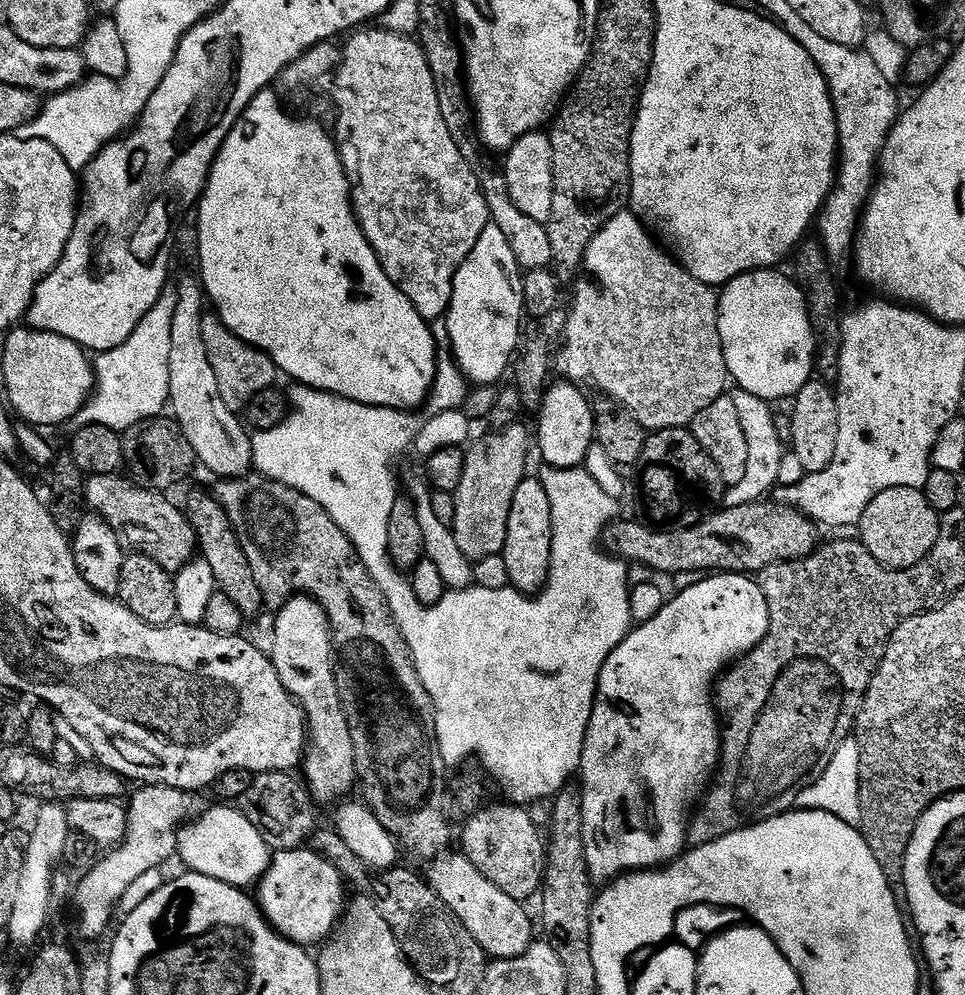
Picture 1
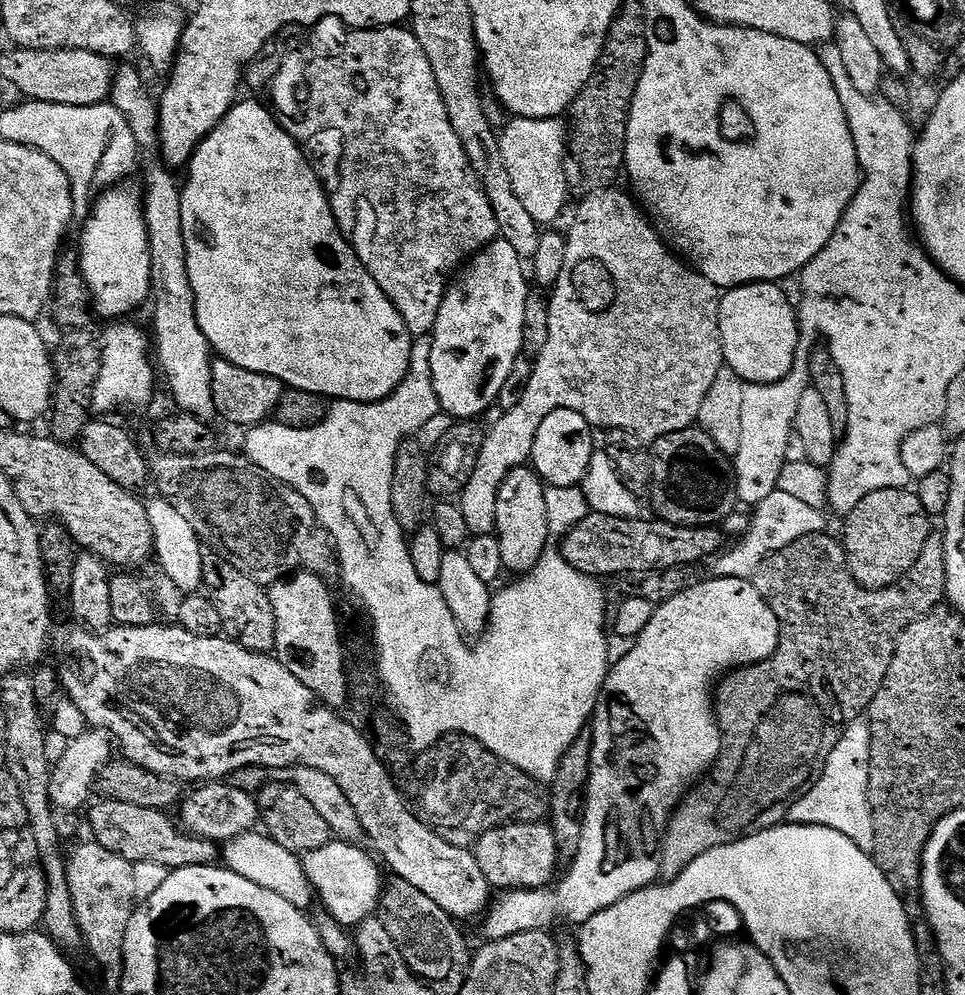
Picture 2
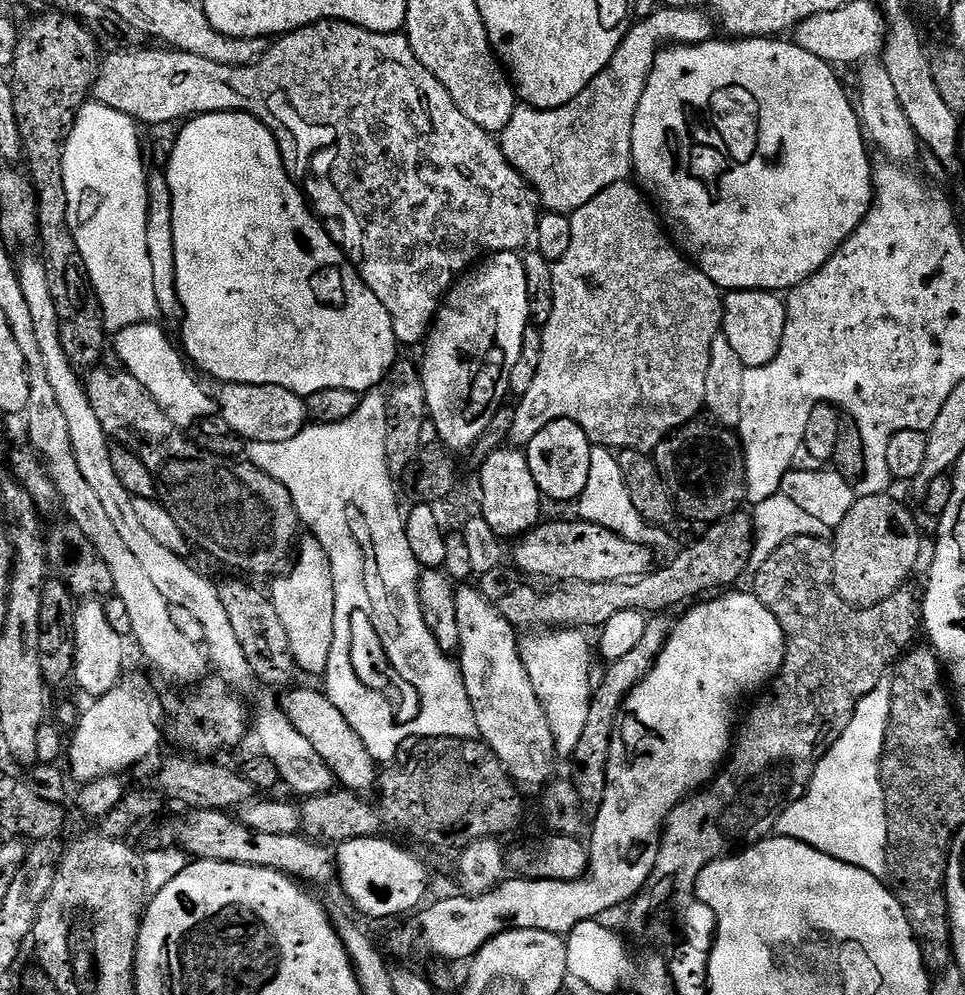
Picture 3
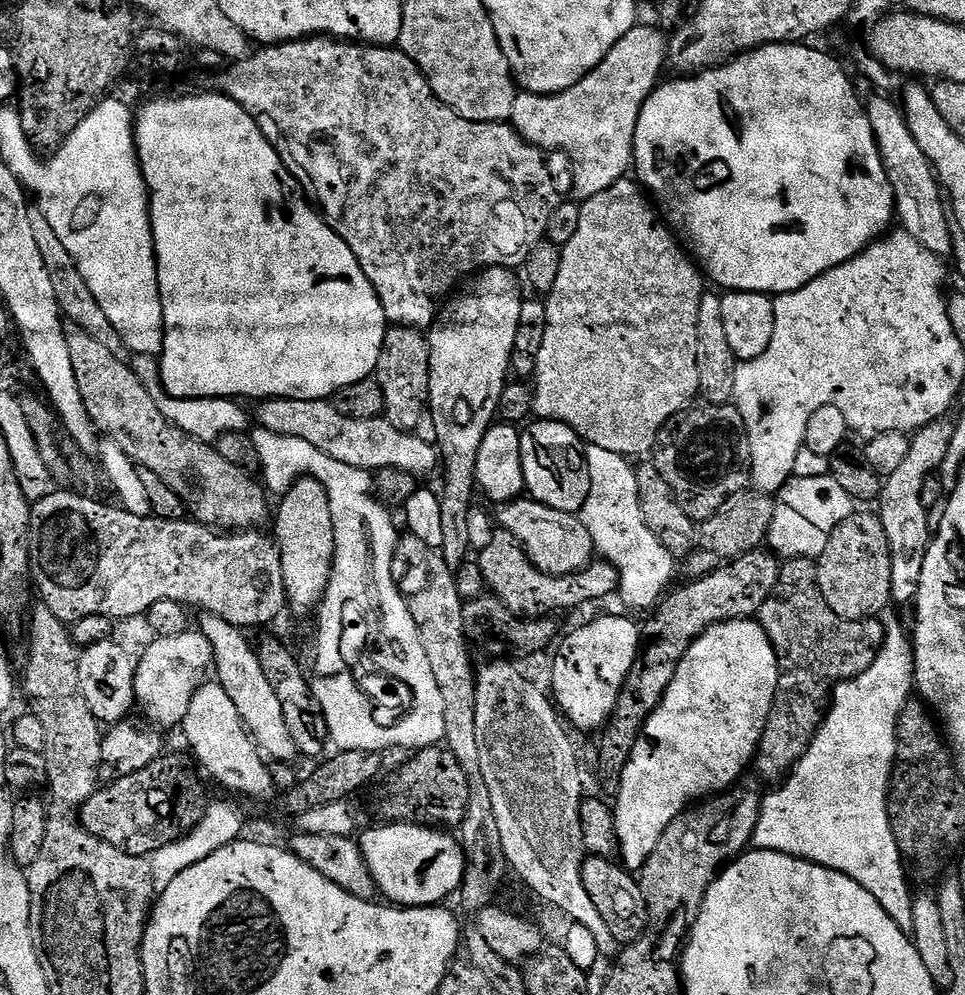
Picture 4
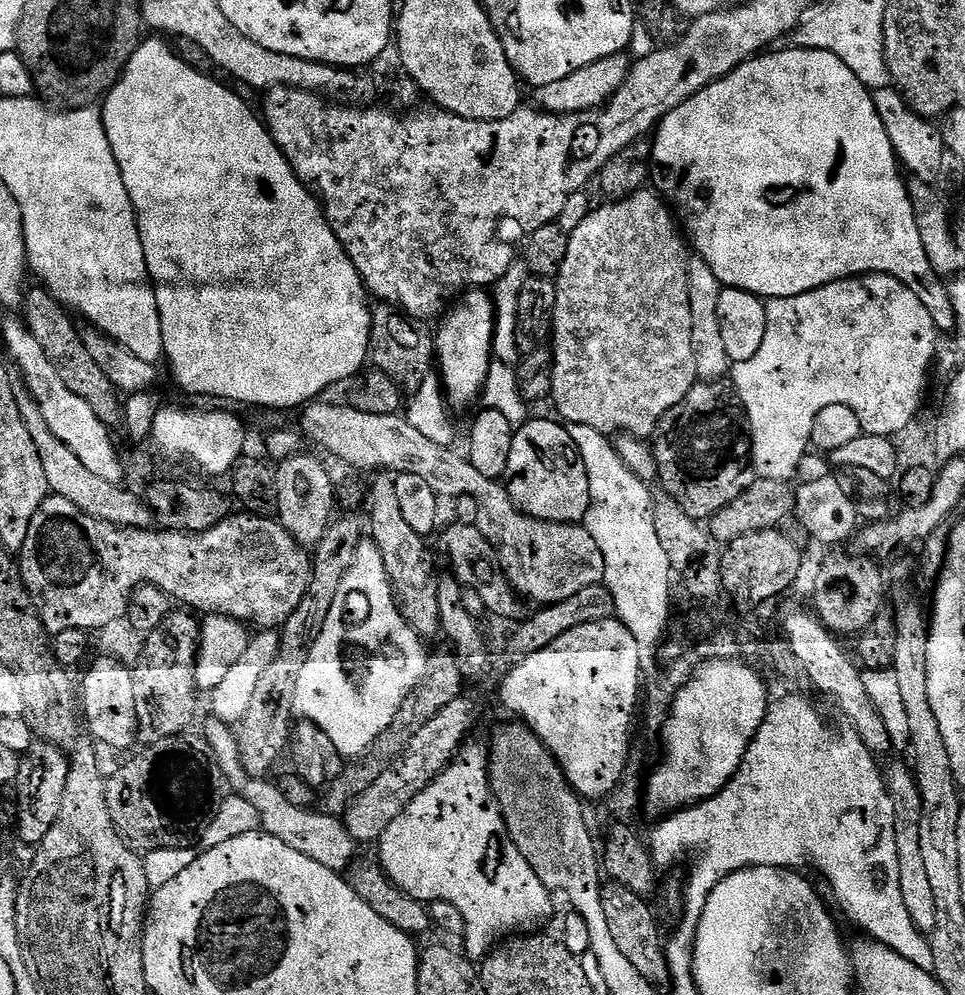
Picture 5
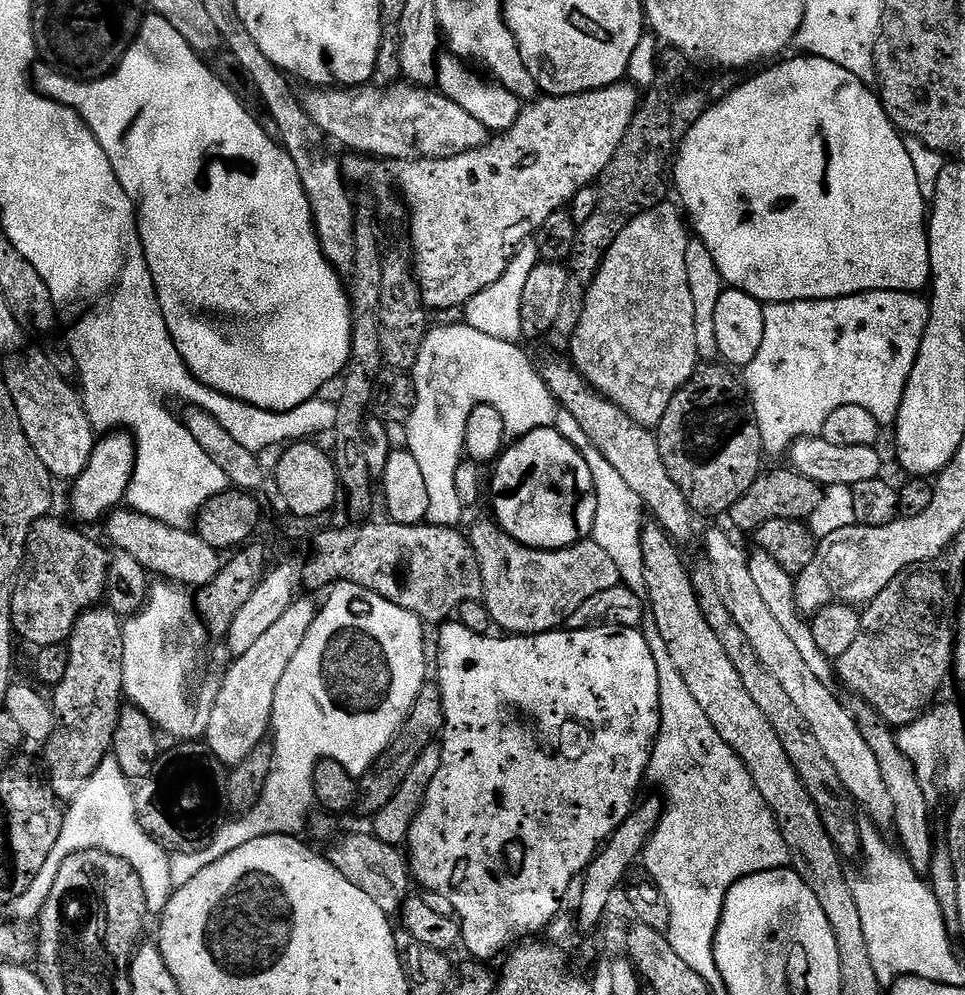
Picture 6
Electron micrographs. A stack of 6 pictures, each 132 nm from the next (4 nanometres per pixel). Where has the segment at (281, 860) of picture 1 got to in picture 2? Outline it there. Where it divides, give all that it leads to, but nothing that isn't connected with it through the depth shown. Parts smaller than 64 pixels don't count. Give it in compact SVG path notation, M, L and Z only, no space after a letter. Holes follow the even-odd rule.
M333 839L318 850L303 853L302 856L306 878L309 879L319 906L321 904L328 911L325 913L345 930L355 929L380 907L382 868L369 856L355 843L338 839Z

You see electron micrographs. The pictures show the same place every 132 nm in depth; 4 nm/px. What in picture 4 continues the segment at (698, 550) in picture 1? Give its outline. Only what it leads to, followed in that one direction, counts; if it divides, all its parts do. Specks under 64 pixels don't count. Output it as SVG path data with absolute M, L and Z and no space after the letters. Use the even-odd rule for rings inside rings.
M503 530L496 531L494 538L490 538L488 545L479 549L478 563L482 570L482 578L487 591L491 595L497 596L515 616L521 618L544 618L549 614L556 614L552 612L564 612L567 608L580 608L583 604L590 603L591 600L604 600L607 596L615 597L620 586L618 570L603 558L593 559L592 563L587 564L580 572L566 574L565 576L551 576L545 572L539 572L532 565L530 558L520 547L519 542L511 534Z

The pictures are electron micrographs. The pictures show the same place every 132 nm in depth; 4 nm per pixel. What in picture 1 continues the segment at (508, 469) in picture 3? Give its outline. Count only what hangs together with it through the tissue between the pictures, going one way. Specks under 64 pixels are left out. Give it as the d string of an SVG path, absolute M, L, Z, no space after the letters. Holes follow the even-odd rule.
M526 478L514 493L514 502L510 502L510 520L506 522L506 546L502 555L510 574L511 587L525 594L539 592L550 574L551 549L552 519L546 486L542 486L538 478Z

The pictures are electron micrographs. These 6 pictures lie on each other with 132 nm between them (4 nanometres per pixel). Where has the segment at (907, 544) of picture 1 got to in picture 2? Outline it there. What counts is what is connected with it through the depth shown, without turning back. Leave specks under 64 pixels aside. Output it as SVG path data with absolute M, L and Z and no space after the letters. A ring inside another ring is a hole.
M908 488L874 490L874 494L863 498L842 522L844 558L861 588L889 588L891 584L897 584L910 566L918 562L926 538L934 532L928 525L930 518L926 510L922 510L922 502L918 502L915 491Z

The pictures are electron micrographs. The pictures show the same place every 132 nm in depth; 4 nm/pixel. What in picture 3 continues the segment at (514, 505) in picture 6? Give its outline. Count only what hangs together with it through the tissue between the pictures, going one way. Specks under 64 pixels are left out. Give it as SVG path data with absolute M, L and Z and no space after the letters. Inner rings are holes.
M555 420L546 425L526 446L530 462L530 474L538 482L541 493L552 500L579 501L582 490L586 490L586 478L590 478L590 454L593 443L578 424L569 420Z

